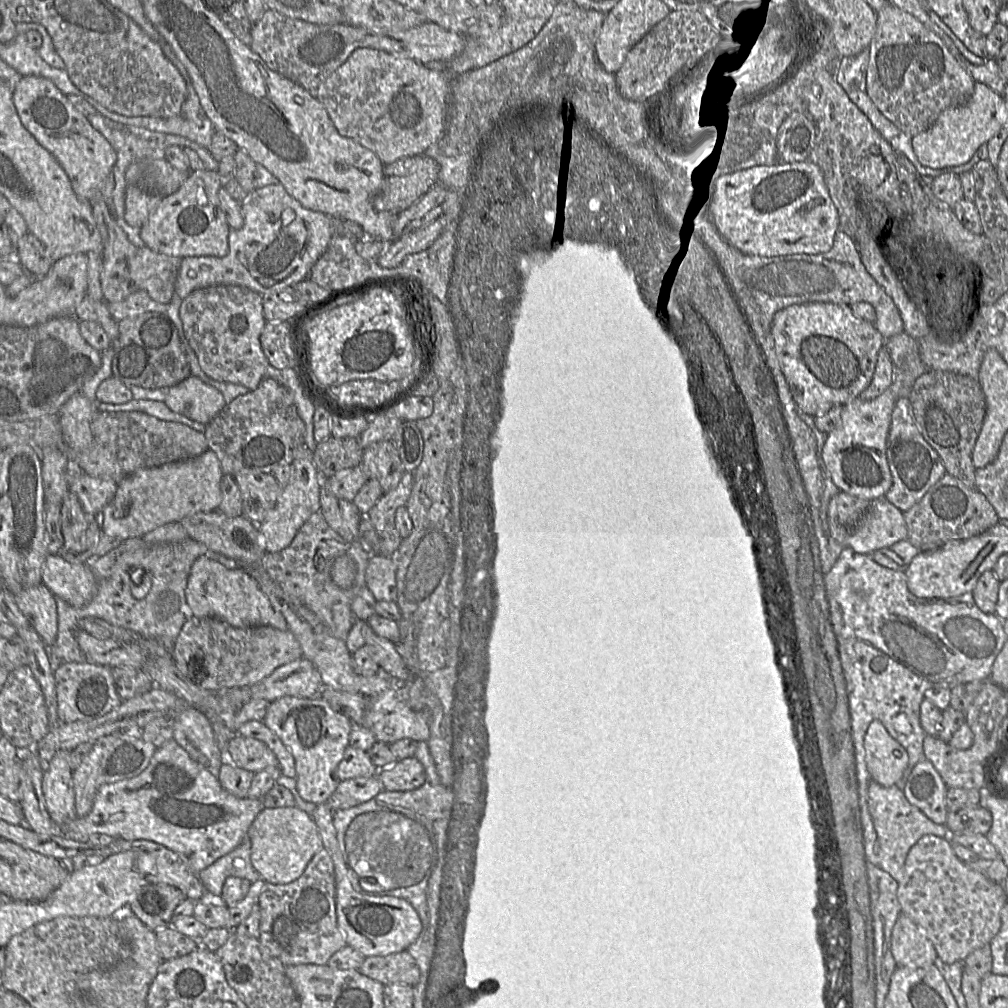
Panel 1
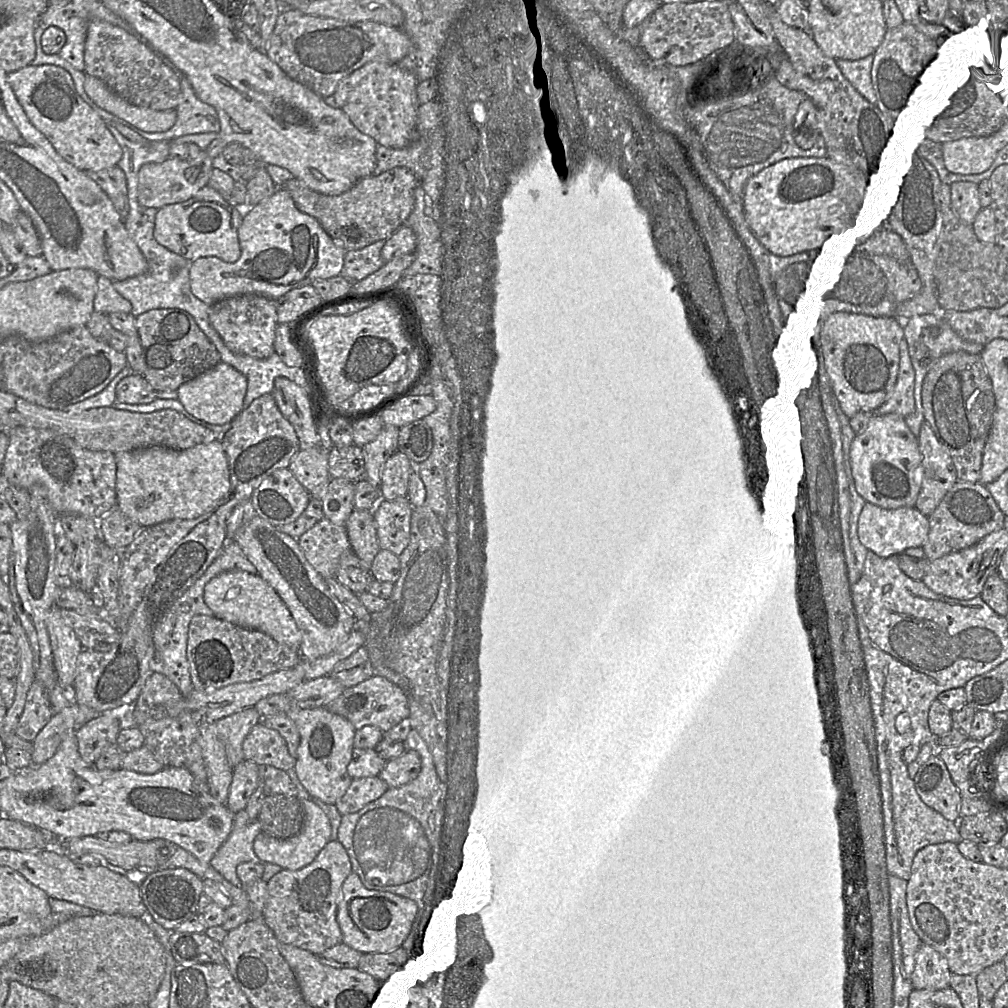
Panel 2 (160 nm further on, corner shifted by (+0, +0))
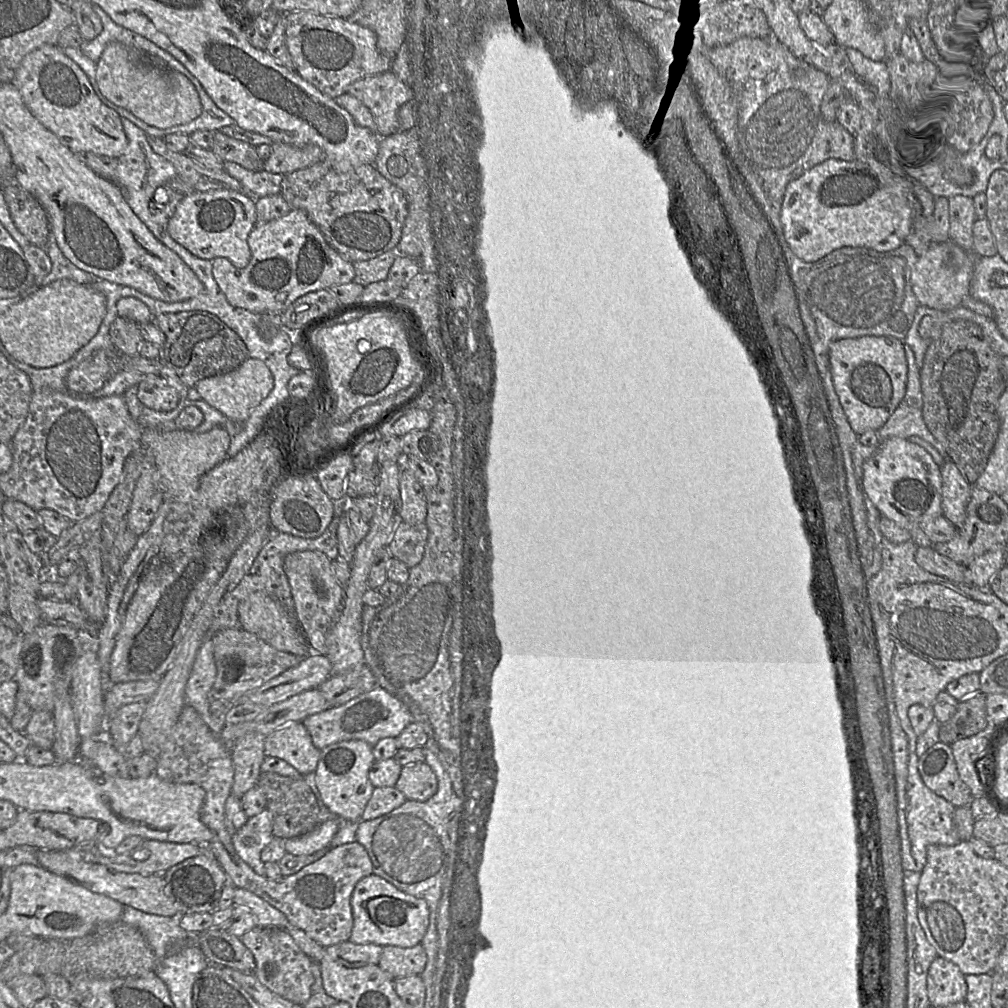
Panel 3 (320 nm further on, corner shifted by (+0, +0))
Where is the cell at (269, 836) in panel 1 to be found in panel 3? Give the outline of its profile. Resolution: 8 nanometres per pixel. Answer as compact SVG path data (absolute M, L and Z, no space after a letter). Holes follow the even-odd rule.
M329 820L318 825L314 830L299 836L285 840L286 853L293 855L312 855L327 847L337 832L336 822Z

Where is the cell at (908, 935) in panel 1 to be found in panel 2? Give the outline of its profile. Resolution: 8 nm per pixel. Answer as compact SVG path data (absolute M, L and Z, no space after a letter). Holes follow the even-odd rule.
M922 943L916 953L912 973L914 989L950 987L951 976L947 959L930 945Z

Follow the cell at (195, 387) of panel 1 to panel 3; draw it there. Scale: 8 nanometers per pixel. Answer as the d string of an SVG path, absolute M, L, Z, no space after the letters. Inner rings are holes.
M248 358L231 372L199 381L194 389L201 400L217 409L231 421L241 423L247 420L252 411L269 395L273 385L273 375L265 363L258 359Z

